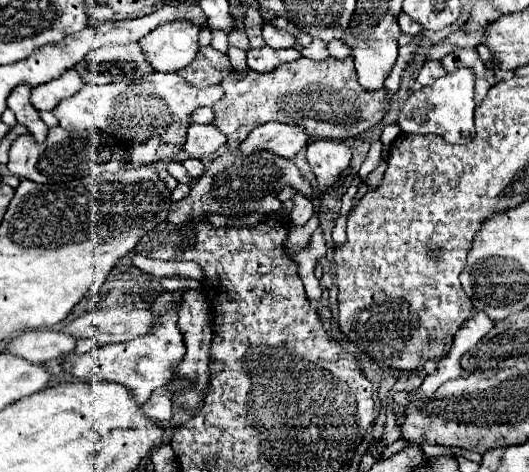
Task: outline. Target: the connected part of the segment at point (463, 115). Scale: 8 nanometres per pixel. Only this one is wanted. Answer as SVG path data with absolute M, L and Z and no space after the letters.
M461 67L445 77L439 77L433 85L415 91L401 109L399 127L405 133L421 135L441 135L447 143L467 145L475 137L473 111L475 111L475 71L471 67Z

